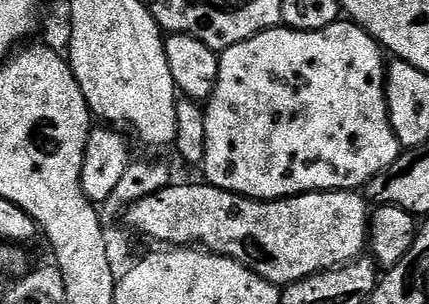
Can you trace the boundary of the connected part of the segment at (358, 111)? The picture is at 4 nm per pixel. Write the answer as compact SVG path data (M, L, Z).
M339 19L320 31L296 31L285 27L266 29L244 43L221 50L218 58L218 78L210 100L205 102L206 150L201 168L206 169L205 180L224 191L239 193L245 197L255 197L258 201L279 201L281 197L295 197L301 193L322 193L326 189L358 191L370 184L374 176L388 168L398 157L400 146L392 131L386 107L386 65L384 50L370 34L349 19Z

